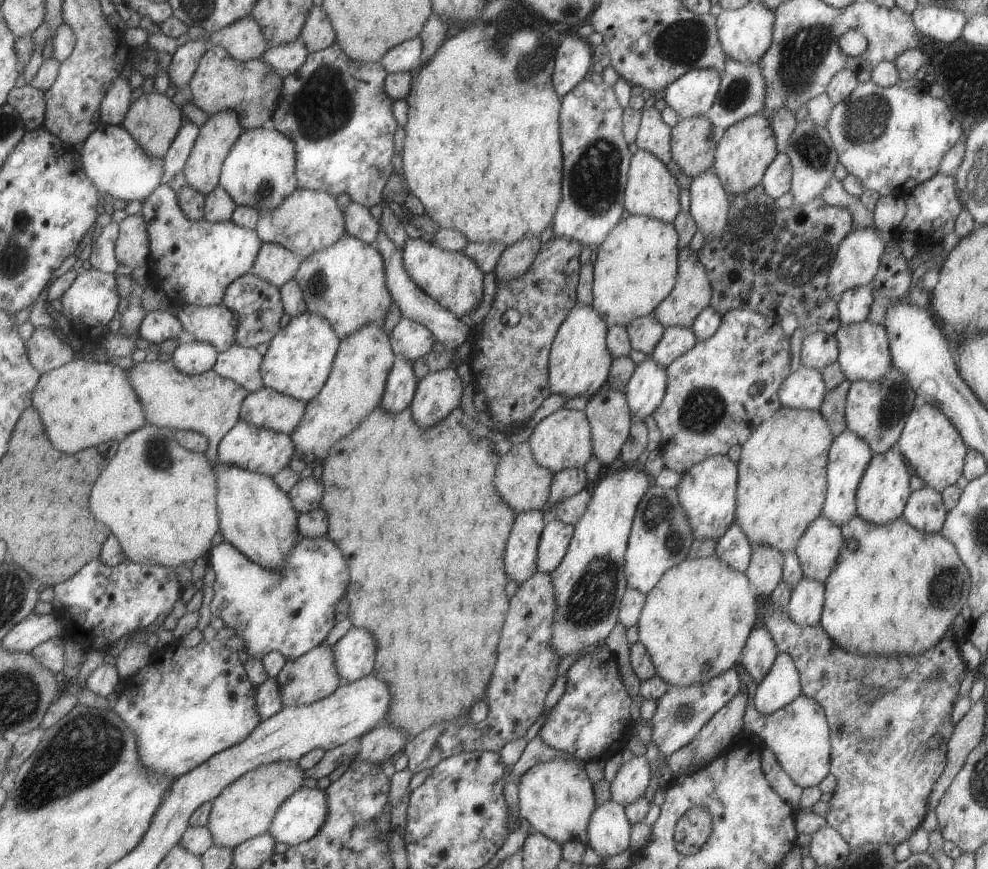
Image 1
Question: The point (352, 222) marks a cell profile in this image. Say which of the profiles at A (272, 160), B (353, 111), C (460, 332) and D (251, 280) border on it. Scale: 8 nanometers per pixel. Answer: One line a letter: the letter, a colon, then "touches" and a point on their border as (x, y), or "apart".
A: apart
B: touches (359, 204)
C: touches (375, 236)
D: apart

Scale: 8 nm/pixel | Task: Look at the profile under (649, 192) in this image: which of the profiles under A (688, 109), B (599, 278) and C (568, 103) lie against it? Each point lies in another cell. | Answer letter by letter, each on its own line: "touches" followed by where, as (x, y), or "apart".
A: apart
B: touches (649, 217)
C: touches (625, 184)

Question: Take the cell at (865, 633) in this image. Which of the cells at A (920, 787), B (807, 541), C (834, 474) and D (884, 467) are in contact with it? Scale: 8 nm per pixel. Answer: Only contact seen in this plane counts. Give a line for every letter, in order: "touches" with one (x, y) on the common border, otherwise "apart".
A: touches (876, 654)
B: touches (837, 554)
C: touches (847, 520)
D: touches (873, 523)

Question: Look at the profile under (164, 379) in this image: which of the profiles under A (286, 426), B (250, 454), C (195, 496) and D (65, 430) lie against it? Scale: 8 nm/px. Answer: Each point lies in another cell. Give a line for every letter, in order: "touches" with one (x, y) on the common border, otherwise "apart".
A: touches (240, 405)
B: touches (226, 432)
C: touches (161, 426)
D: touches (137, 394)

